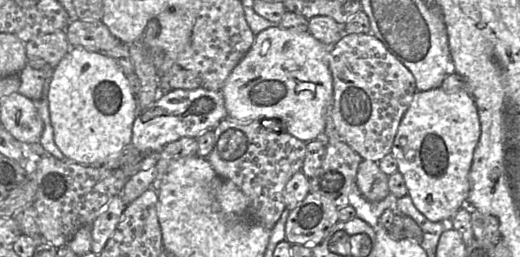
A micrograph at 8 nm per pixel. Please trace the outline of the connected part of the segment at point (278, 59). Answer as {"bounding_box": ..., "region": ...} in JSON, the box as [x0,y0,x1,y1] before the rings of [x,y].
{"bounding_box":[221,24,333,143],"region":[[[278,24],[255,35],[253,45],[221,89],[227,117],[234,121],[276,119],[282,124],[281,130],[305,143],[321,138],[325,131],[326,116],[333,105],[333,77],[329,69],[332,47],[317,40],[309,30],[285,29]]]}

